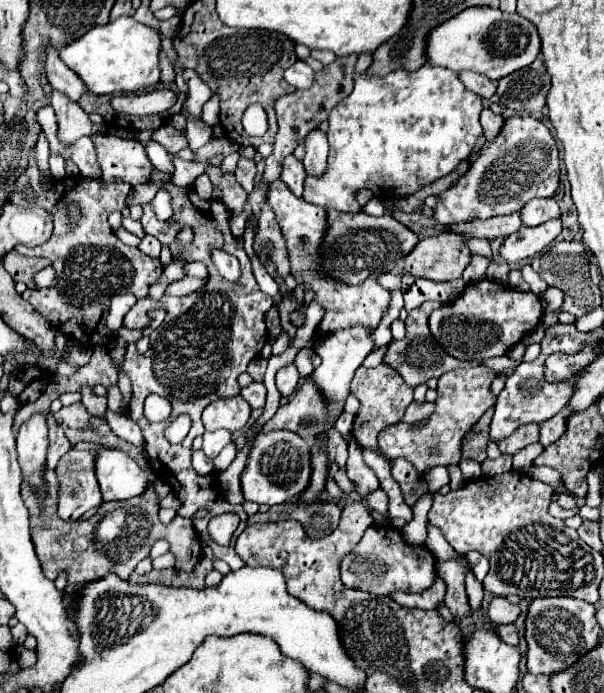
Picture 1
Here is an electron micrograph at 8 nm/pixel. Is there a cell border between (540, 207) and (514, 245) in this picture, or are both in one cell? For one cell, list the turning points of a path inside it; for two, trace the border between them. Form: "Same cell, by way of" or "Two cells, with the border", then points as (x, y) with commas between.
Two cells, with the border (522, 225), (526, 227), (537, 227), (543, 224), (543, 222), (548, 222), (549, 220), (554, 220), (555, 218), (560, 217)

